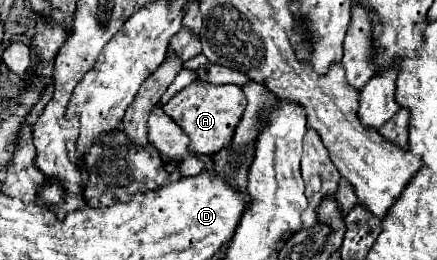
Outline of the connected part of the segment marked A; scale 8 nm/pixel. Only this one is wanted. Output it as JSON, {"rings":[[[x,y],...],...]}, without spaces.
{"rings":[[[195,82],[177,92],[163,110],[185,130],[191,144],[189,150],[193,154],[207,154],[213,156],[225,146],[231,144],[231,138],[235,134],[235,126],[239,124],[239,118],[245,110],[245,94],[241,86],[235,84],[207,84],[207,82]]]}

